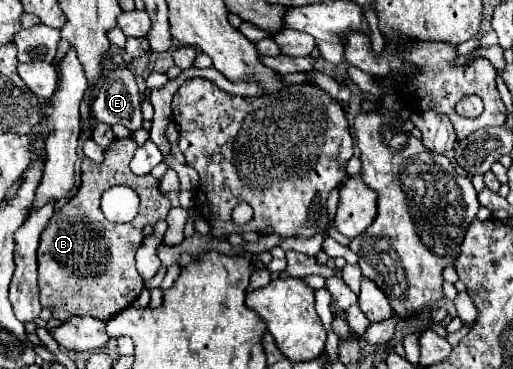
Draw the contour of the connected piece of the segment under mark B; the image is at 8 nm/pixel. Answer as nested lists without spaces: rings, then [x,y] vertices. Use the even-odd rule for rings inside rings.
[[[133,138],[115,140],[111,148],[105,150],[105,166],[93,166],[87,158],[81,164],[83,182],[79,192],[49,220],[39,244],[39,290],[41,304],[55,308],[55,318],[67,320],[73,314],[89,314],[95,318],[113,318],[117,312],[129,308],[133,300],[143,290],[143,278],[135,270],[135,252],[143,244],[143,228],[163,220],[171,208],[169,198],[159,190],[159,180],[151,174],[137,176],[131,172],[129,162],[137,150]],[[111,186],[131,186],[141,198],[139,216],[129,224],[129,228],[113,226],[105,220],[99,200],[101,194]],[[81,262],[91,272],[81,272],[77,268]]]

